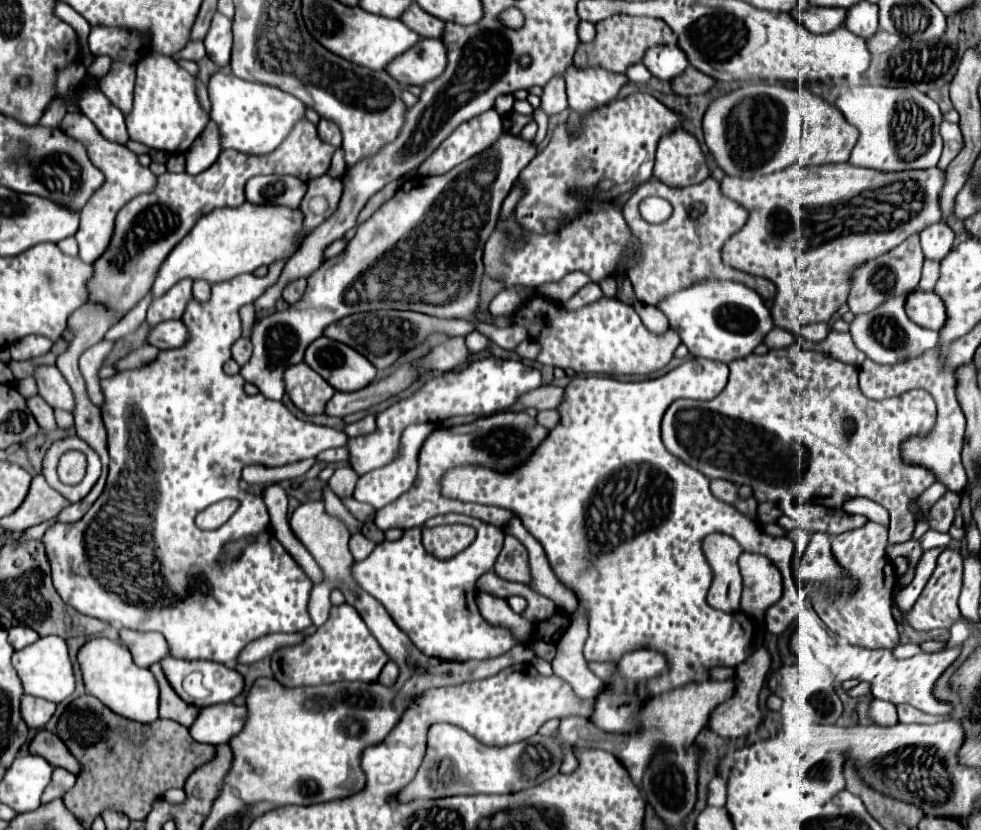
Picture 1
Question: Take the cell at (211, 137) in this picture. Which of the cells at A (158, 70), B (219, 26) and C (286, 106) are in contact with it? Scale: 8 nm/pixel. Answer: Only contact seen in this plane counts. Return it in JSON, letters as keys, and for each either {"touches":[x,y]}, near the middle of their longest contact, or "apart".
{"A":{"touches":[198,136]},"B":"apart","C":{"touches":[218,131]}}

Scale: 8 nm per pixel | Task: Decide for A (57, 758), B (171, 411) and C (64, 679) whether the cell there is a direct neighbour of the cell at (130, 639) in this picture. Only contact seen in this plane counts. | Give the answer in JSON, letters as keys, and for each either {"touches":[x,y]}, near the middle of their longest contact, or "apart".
{"A":"apart","B":{"touches":[148,631]},"C":"apart"}

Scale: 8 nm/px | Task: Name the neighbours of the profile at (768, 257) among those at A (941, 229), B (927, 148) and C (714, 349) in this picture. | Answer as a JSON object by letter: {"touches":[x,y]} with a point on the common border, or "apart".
{"A":{"touches":[930,225]},"B":{"touches":[889,171]},"C":{"touches":[771,318]}}

